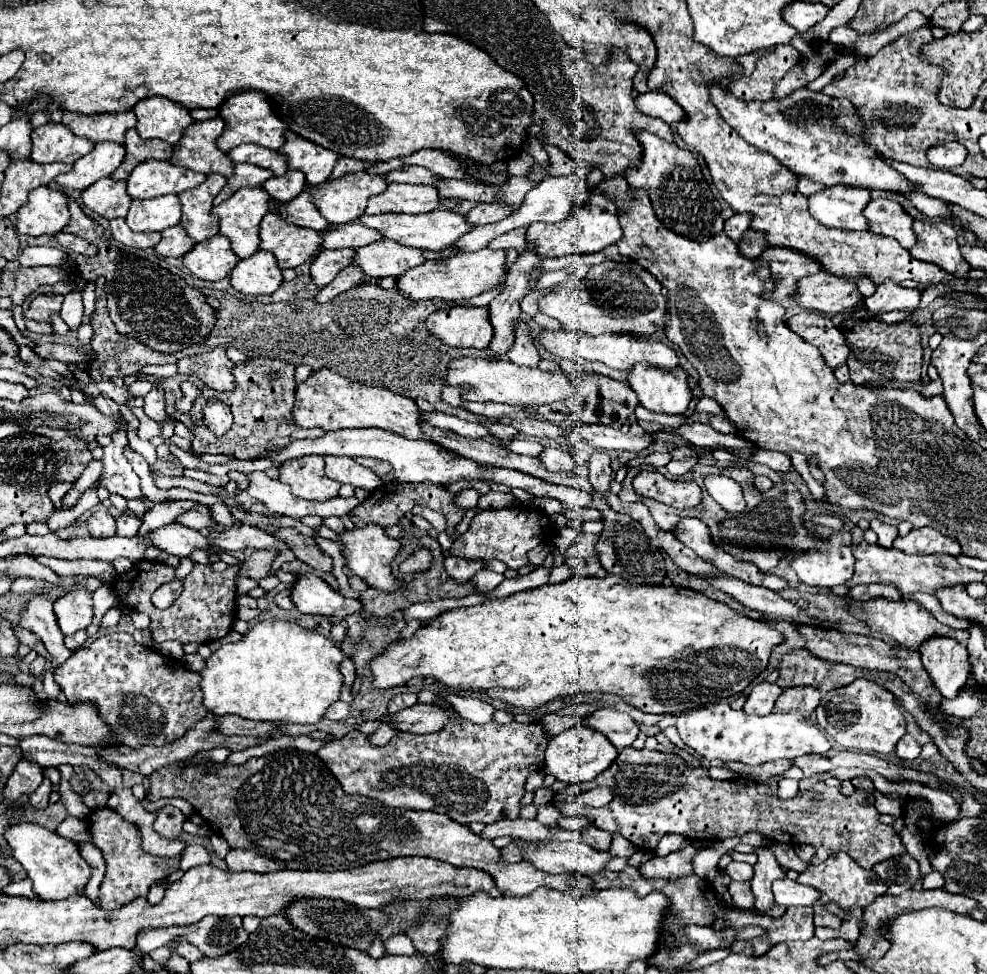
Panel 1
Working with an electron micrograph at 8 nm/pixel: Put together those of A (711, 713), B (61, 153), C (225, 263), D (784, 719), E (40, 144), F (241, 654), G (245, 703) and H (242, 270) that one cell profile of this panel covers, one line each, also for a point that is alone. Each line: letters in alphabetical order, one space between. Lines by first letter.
A D
B E
C
F G
H

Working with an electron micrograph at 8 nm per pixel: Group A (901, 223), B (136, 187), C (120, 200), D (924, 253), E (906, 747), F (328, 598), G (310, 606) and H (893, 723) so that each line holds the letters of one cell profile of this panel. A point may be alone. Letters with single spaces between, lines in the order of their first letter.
A
B
C
D
E
F G
H

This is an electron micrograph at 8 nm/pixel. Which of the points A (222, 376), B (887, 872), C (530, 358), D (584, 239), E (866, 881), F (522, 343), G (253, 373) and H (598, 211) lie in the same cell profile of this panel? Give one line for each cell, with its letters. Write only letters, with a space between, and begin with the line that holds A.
A
B
C F
D H
E
G

